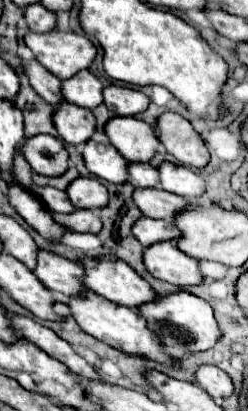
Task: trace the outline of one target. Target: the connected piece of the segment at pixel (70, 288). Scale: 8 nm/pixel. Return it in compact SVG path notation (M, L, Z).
M49 250L37 252L37 266L33 274L41 280L41 284L49 290L57 290L65 296L75 296L87 292L87 288L79 282L79 276L83 274L81 266L55 254Z

